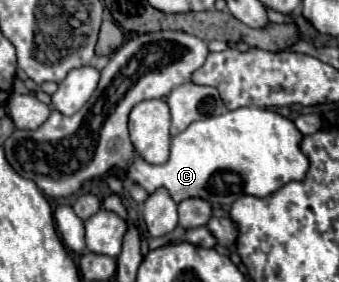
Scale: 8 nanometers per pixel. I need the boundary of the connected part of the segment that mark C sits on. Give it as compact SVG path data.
M245 106L245 108L237 108L237 110L231 110L221 116L211 116L211 118L189 124L187 130L173 136L171 156L161 166L153 166L149 162L145 162L135 152L133 162L121 174L123 174L123 178L141 186L147 194L153 194L159 188L167 188L169 196L173 198L175 204L179 204L187 198L201 198L213 206L229 206L229 204L233 204L233 200L237 200L243 194L263 198L263 196L277 192L281 186L285 186L291 180L303 180L303 176L309 168L309 160L305 160L305 156L299 150L301 136L303 134L295 128L295 124L289 118L279 116L277 112L271 112L265 108Z

